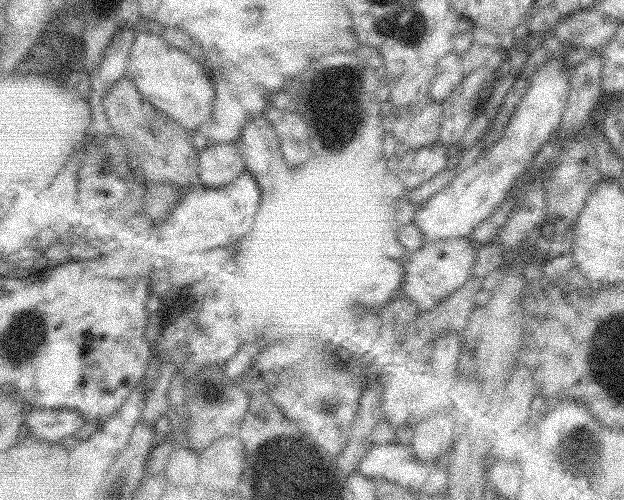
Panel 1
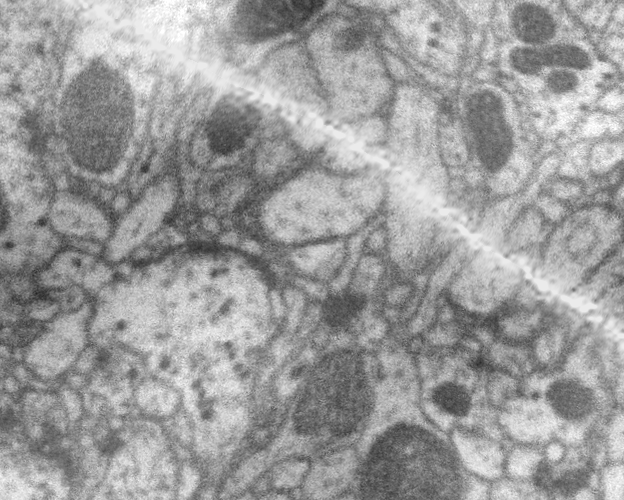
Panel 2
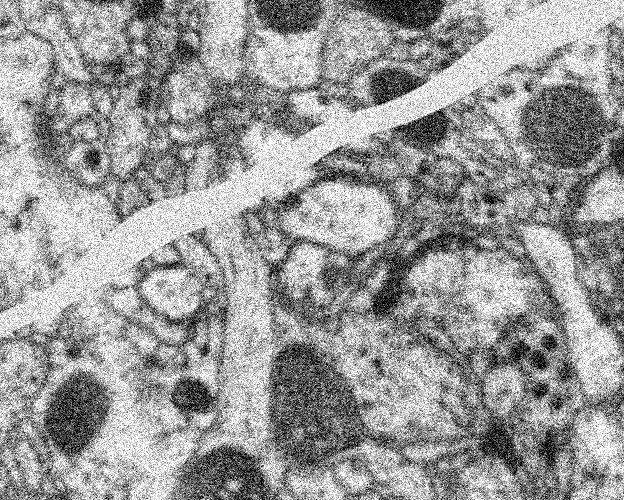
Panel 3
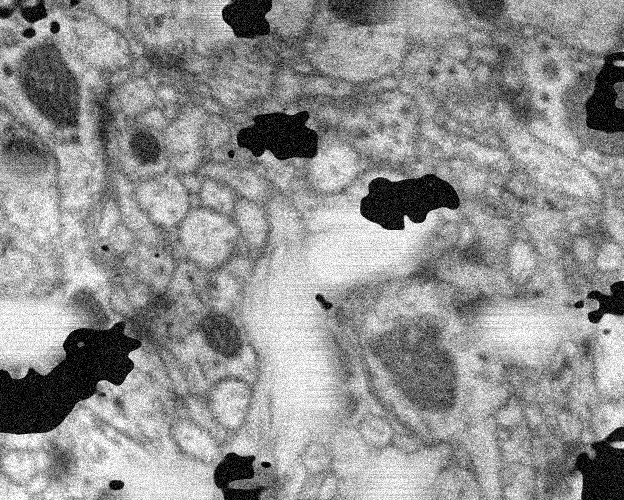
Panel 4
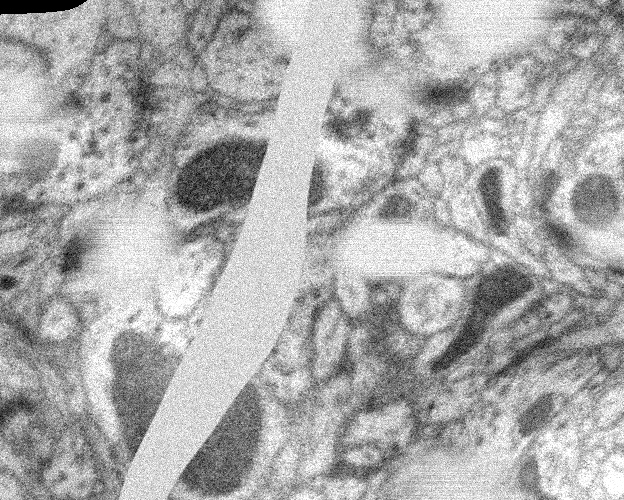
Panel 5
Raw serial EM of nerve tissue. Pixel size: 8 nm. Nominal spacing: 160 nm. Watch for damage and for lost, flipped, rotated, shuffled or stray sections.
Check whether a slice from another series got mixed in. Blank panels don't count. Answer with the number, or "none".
none

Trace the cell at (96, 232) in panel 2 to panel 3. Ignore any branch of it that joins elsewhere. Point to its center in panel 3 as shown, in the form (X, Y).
(606, 201)

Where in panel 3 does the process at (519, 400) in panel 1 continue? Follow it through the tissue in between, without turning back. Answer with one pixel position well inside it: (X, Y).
(27, 457)

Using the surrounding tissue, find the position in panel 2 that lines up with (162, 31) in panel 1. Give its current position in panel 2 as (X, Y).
(349, 27)

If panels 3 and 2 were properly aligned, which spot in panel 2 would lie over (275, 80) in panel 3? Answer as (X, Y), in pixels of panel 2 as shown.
(365, 111)

